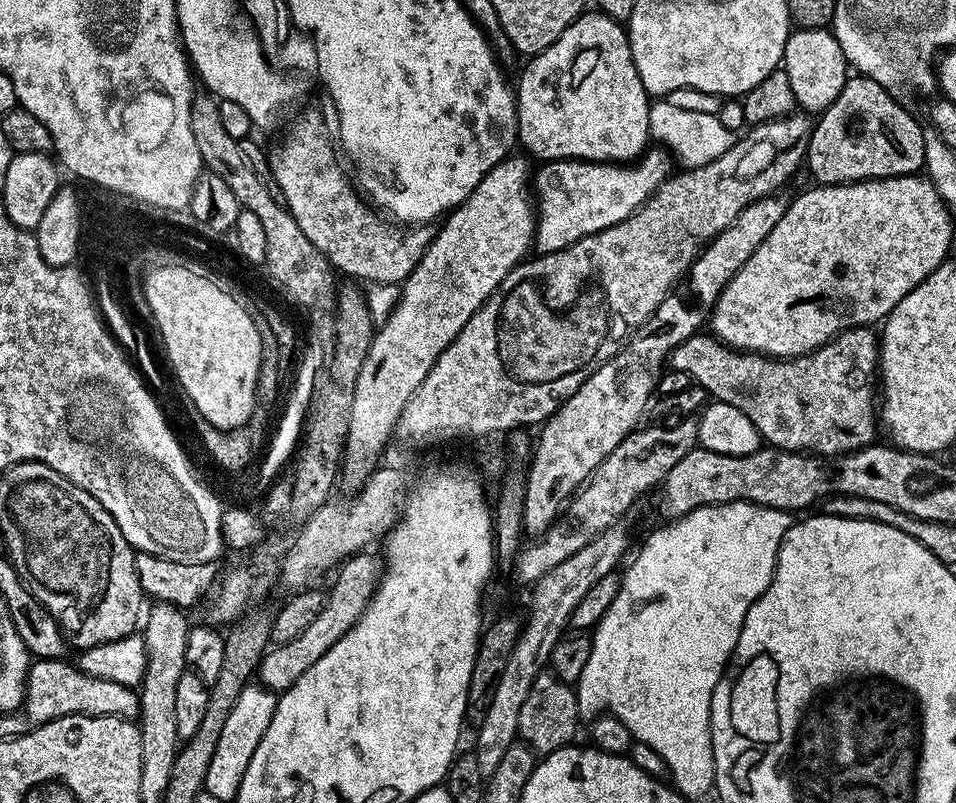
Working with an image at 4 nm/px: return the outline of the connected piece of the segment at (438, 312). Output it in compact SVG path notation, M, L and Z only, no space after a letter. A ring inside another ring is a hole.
M509 154L499 160L482 178L482 182L474 186L471 194L457 208L447 213L440 232L438 228L418 266L414 266L414 270L404 281L396 307L373 335L366 362L362 362L362 370L358 370L352 405L348 407L348 434L342 453L343 483L345 480L348 484L359 486L368 481L381 463L380 455L384 452L384 443L389 437L393 437L407 399L430 373L436 359L455 342L471 316L486 302L491 292L502 282L502 278L529 255L536 234L537 209L530 191L529 157L524 154L516 155Z

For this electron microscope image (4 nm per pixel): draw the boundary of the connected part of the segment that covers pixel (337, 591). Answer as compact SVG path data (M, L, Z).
M353 554L339 565L335 573L336 581L332 589L327 589L324 605L318 610L317 617L296 638L269 647L261 656L258 680L265 688L279 694L294 686L294 682L298 682L298 678L302 678L302 674L306 674L306 670L310 670L310 666L314 666L314 662L318 662L318 658L322 658L322 654L326 654L326 650L330 650L330 646L334 646L334 642L338 642L338 638L345 636L356 624L364 607L372 599L372 593L382 575L381 561L377 557L375 560L372 556L364 555L368 554Z

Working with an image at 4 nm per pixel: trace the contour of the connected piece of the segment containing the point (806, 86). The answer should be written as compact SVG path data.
M796 28L784 47L782 71L790 78L797 105L805 113L821 114L838 98L850 77L842 47L828 28Z

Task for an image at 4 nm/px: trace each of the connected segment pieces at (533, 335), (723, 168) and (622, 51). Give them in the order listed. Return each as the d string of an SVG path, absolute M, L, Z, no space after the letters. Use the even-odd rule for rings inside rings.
M539 293L527 296L532 316L521 320L522 336L512 332L500 342L502 359L517 379L540 381L558 378L589 365L595 359L598 347L607 337L609 313L597 297L586 298L570 306L568 313L558 315L555 309L546 305Z
M800 110L780 116L777 120L762 122L749 127L732 143L730 150L726 150L726 154L697 168L685 168L669 175L658 186L656 193L630 218L574 242L576 256L592 256L592 270L584 276L585 285L604 288L602 300L605 305L615 305L617 310L627 308L634 318L647 320L654 310L658 310L668 293L677 287L678 281L687 273L688 267L708 241L726 230L726 226L730 226L730 222L734 222L734 218L738 218L738 214L742 214L750 202L775 193L800 166L802 168L813 125L813 117Z
M588 10L581 14L546 50L531 57L527 61L524 73L520 76L520 85L515 85L516 94L516 131L519 143L524 143L525 153L537 156L537 161L547 162L550 160L594 160L597 162L632 162L644 155L650 144L648 130L648 109L650 97L648 91L642 86L642 78L638 78L638 70L634 66L632 51L628 45L628 33L625 25L619 20L611 20L599 10Z

